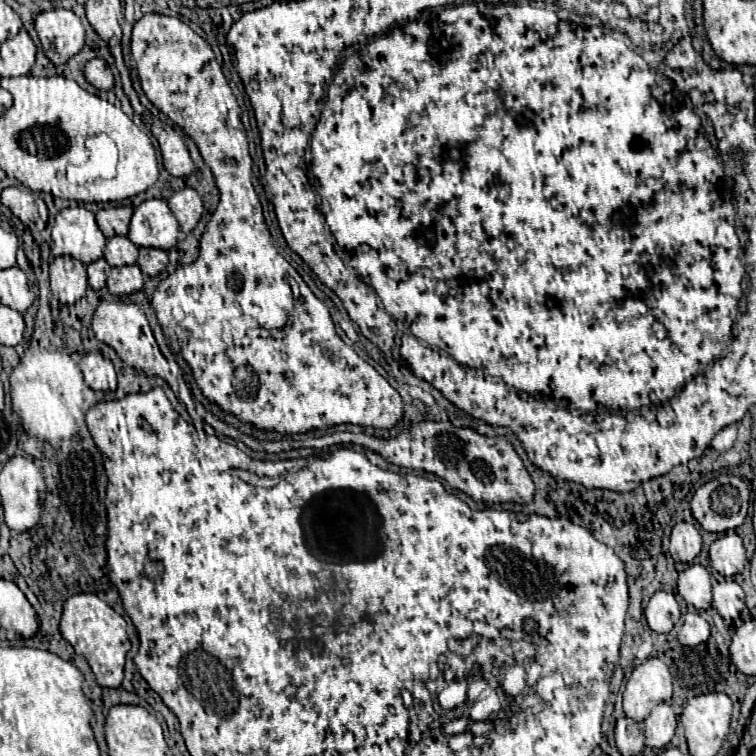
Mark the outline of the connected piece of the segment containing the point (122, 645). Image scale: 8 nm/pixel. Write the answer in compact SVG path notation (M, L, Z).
M76 594L64 602L60 632L64 640L72 644L76 654L84 656L90 664L96 680L104 688L118 688L124 678L124 662L126 652L131 648L131 642L126 634L127 623L125 619L116 614L104 600L96 594Z

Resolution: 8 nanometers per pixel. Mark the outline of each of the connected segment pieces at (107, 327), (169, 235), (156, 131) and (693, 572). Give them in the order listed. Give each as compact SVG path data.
M100 302L100 306L94 312L94 320L92 320L92 330L94 336L108 344L110 348L116 350L116 354L122 358L122 362L126 362L128 366L132 366L134 370L142 372L144 376L158 376L162 380L166 380L170 384L170 388L174 392L178 392L178 382L174 380L170 366L166 362L166 358L162 356L162 352L158 350L158 344L152 336L152 330L148 326L148 320L144 316L144 312L136 306L136 304L124 304L124 302Z
M144 200L132 216L128 238L136 246L170 250L178 242L178 222L164 200Z
M146 122L146 126L160 144L162 162L164 162L164 168L168 170L168 174L190 176L194 170L194 164L190 160L190 154L188 154L188 148L186 148L182 136L164 122Z
M700 564L688 566L678 576L678 594L686 600L686 604L694 606L696 610L710 608L712 604L710 572Z

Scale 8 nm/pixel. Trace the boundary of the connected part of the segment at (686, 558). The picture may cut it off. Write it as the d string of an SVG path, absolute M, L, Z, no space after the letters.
M680 522L672 528L670 534L670 556L674 562L692 562L702 550L700 532L686 522Z

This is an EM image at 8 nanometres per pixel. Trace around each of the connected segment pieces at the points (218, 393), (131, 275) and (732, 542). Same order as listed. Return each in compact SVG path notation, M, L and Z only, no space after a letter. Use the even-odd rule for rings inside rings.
M144 14L132 28L132 40L130 40L130 46L132 46L132 58L136 60L136 70L138 70L138 76L140 76L140 84L142 84L142 90L144 94L148 96L148 100L162 112L166 114L172 122L176 122L184 134L194 140L194 144L198 146L206 166L212 170L214 174L214 180L216 180L216 186L220 190L220 202L218 202L218 208L216 212L212 214L212 220L206 224L206 232L202 234L202 240L200 240L200 256L196 262L188 264L188 266L178 266L174 274L170 274L166 280L162 280L158 284L158 288L154 290L154 296L152 296L152 308L156 310L156 318L164 330L164 336L168 338L170 346L182 354L182 358L188 362L188 366L192 368L192 374L194 374L194 380L198 384L198 388L202 390L202 394L218 404L224 412L230 412L234 414L240 422L248 422L252 426L256 426L258 430L262 432L280 432L280 434L304 434L304 432L310 432L310 430L326 430L326 428L332 428L332 426L338 426L338 424L356 424L356 426L364 426L364 428L384 428L384 430L390 430L392 426L396 426L402 416L404 416L404 404L402 404L402 396L368 364L364 362L352 346L348 346L338 334L336 334L336 328L332 324L332 318L330 318L330 312L328 308L314 296L314 292L306 286L306 282L300 278L300 274L284 260L284 256L276 250L268 226L264 220L262 206L260 206L260 200L258 200L258 194L254 192L254 186L252 184L253 178L253 160L248 154L248 140L246 140L246 132L244 132L244 126L240 122L240 106L236 102L236 96L232 94L224 74L222 74L222 68L220 64L216 62L214 58L214 52L210 48L210 44L198 36L190 26L186 26L182 20L178 18L172 18L172 16L164 16L164 14Z
M136 264L112 268L108 276L108 290L110 294L116 294L116 296L134 294L142 290L142 286L144 286L144 276Z
M736 532L722 534L710 546L710 564L722 576L736 576L746 566L746 550L742 538Z

